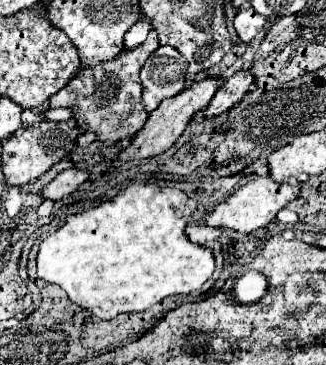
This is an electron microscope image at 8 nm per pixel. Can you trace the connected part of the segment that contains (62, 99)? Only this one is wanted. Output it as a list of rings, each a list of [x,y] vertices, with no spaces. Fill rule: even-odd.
[[[149,31],[147,39],[135,49],[123,49],[115,59],[97,63],[95,67],[81,67],[77,75],[49,99],[49,109],[67,107],[73,111],[73,119],[81,131],[91,131],[103,145],[115,145],[127,137],[133,137],[147,121],[147,111],[141,103],[139,69],[147,57],[159,47],[155,31]]]

